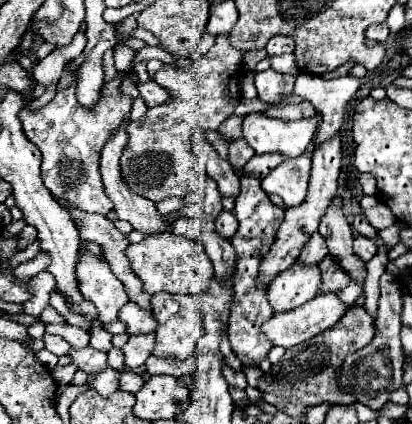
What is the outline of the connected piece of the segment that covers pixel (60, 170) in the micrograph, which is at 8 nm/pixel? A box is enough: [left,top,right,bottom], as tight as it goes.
[19,68,133,216]

